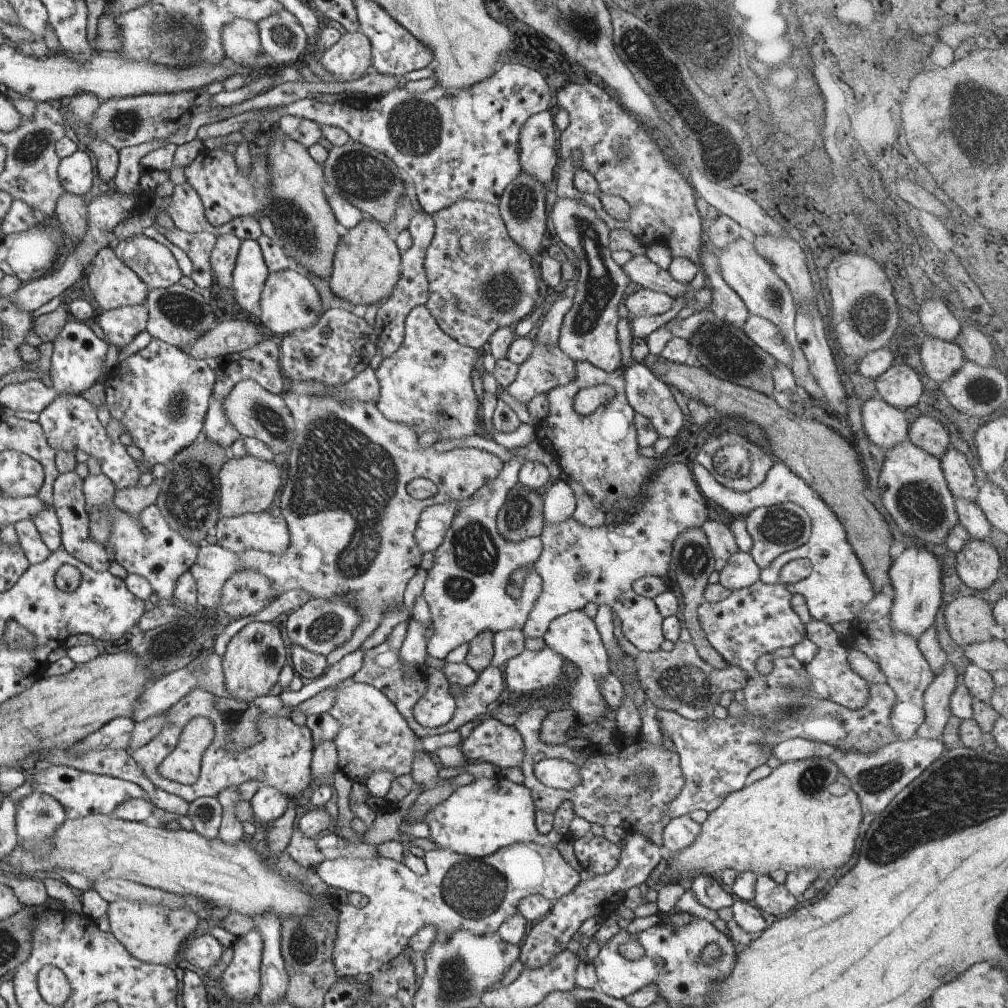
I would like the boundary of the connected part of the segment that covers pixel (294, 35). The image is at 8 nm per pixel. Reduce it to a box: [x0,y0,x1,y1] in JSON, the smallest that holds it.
[258,10,311,67]

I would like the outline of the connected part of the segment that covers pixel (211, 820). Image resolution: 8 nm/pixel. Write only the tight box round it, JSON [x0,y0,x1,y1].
[186,797,222,840]

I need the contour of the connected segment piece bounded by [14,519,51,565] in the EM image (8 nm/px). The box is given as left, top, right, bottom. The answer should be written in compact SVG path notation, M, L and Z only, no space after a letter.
M31 519L22 520L14 526L19 546L30 565L42 564L49 559L51 549L45 544L44 538L38 533L37 526Z

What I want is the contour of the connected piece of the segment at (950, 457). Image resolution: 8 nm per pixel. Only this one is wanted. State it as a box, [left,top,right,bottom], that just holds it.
[941,445,979,500]

